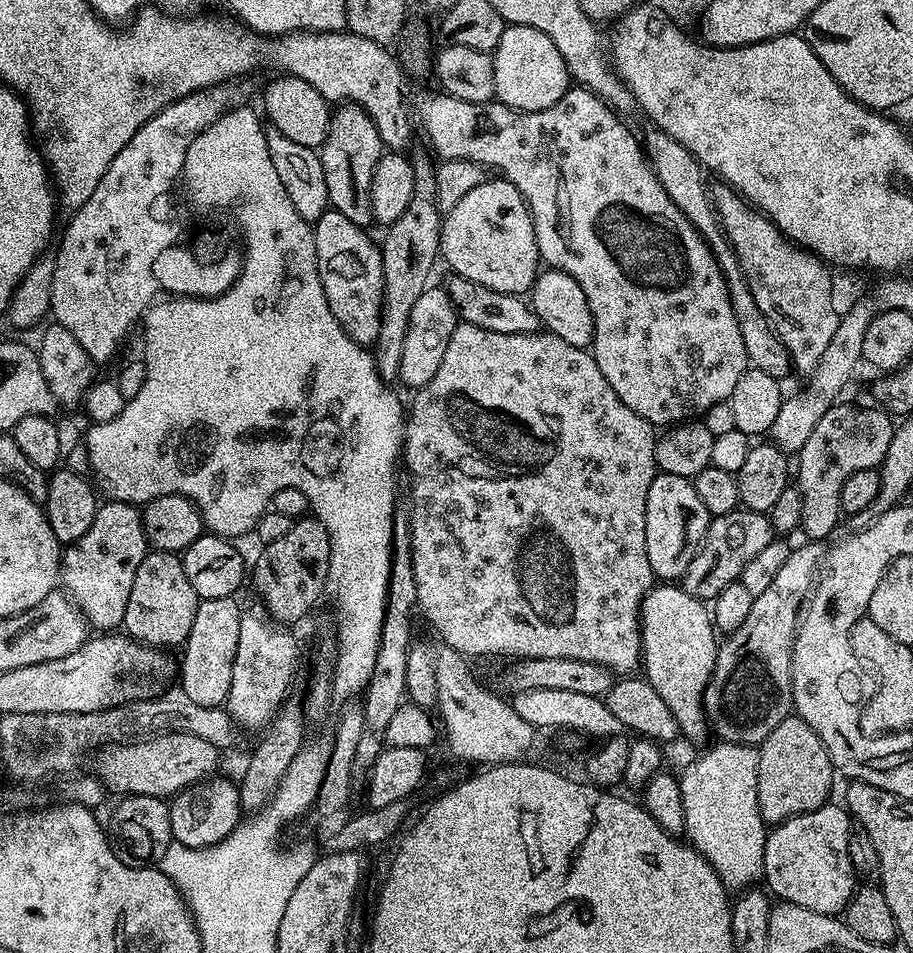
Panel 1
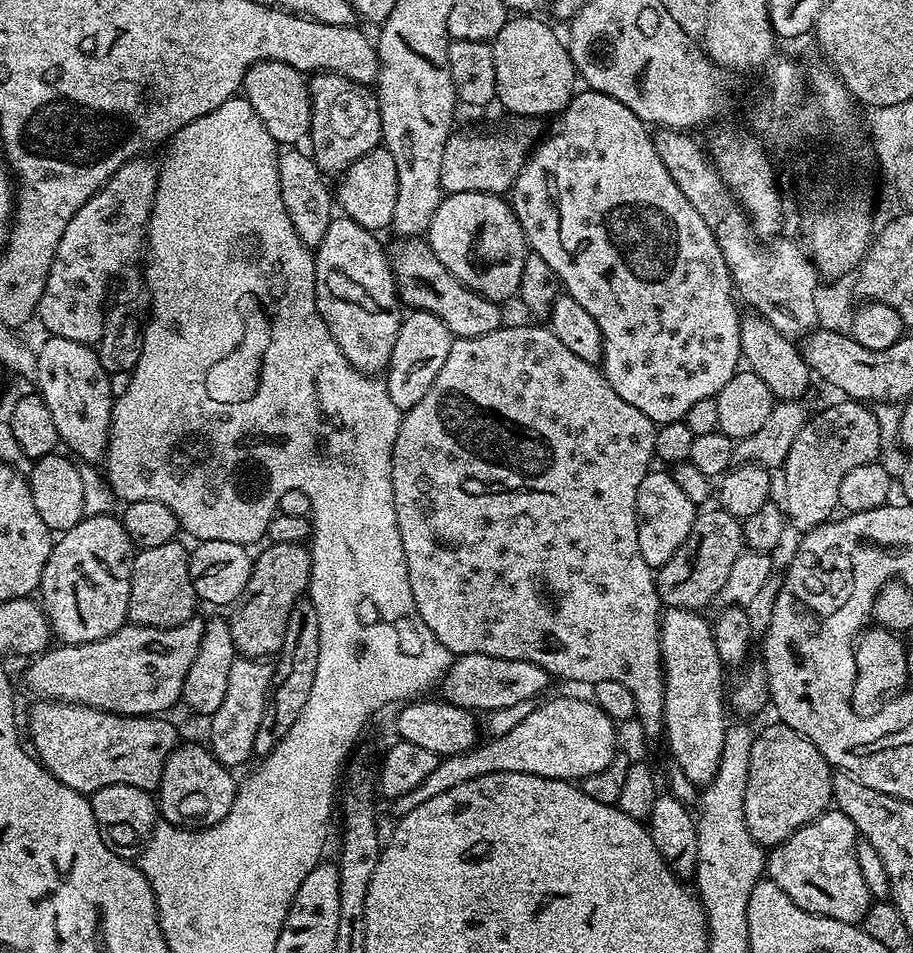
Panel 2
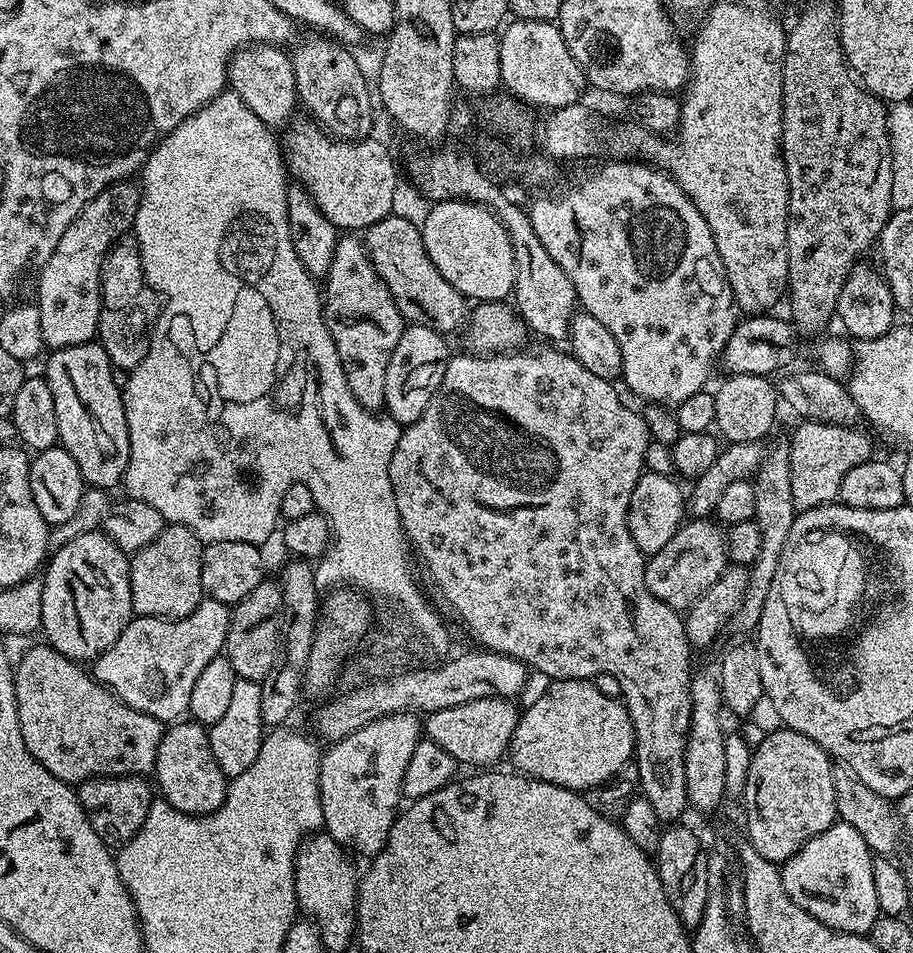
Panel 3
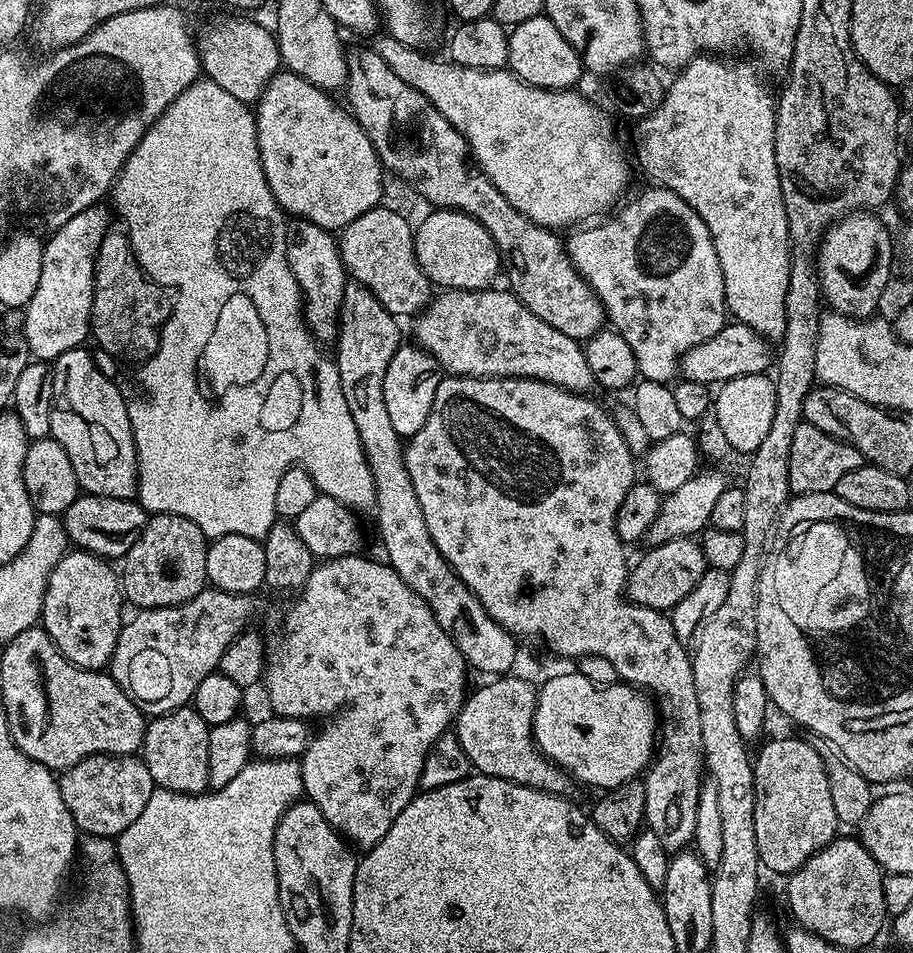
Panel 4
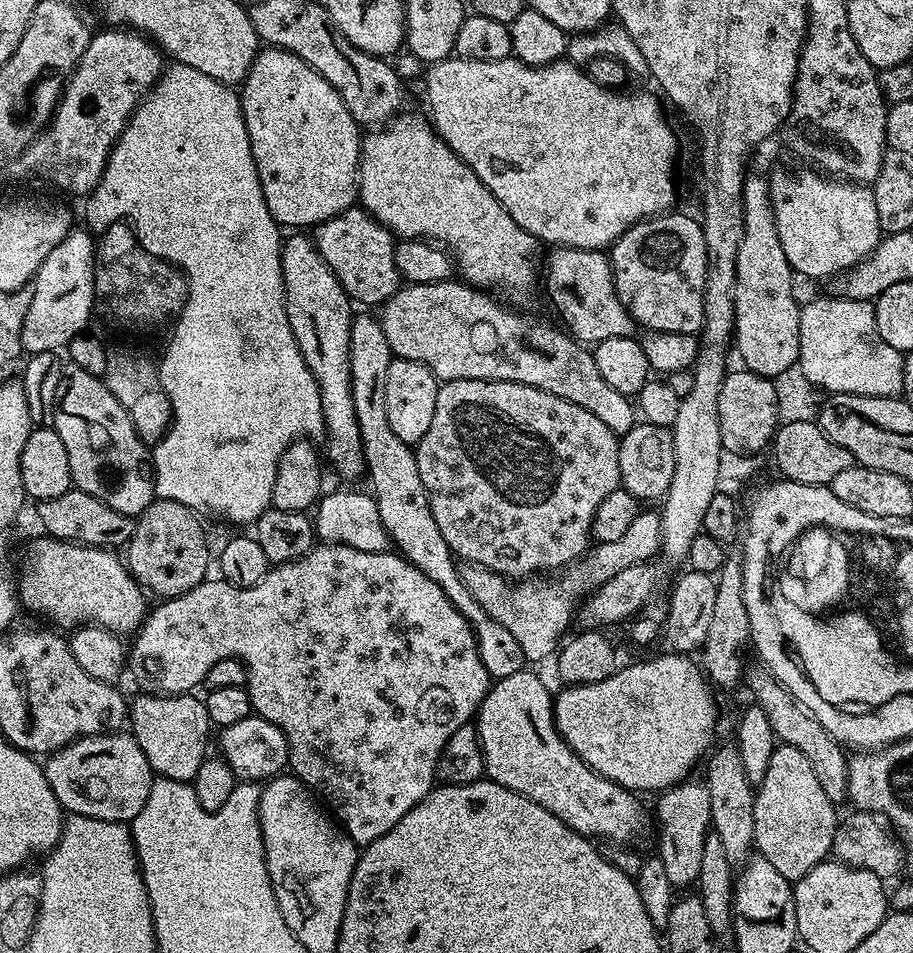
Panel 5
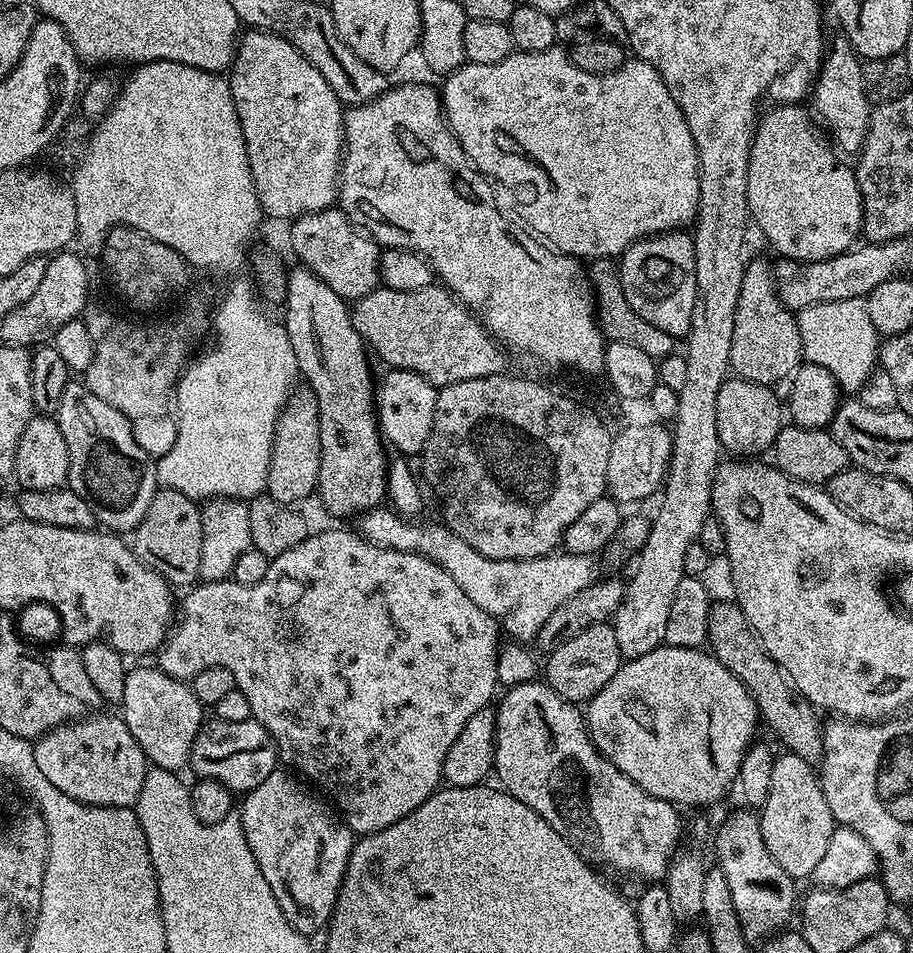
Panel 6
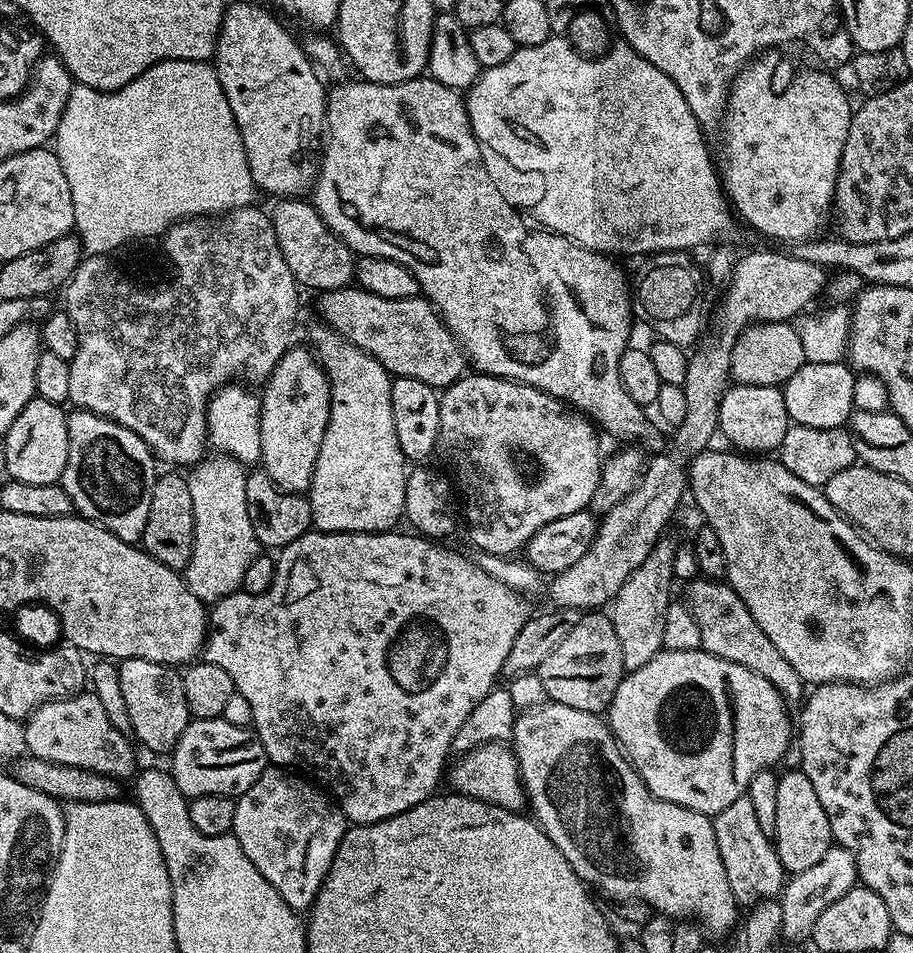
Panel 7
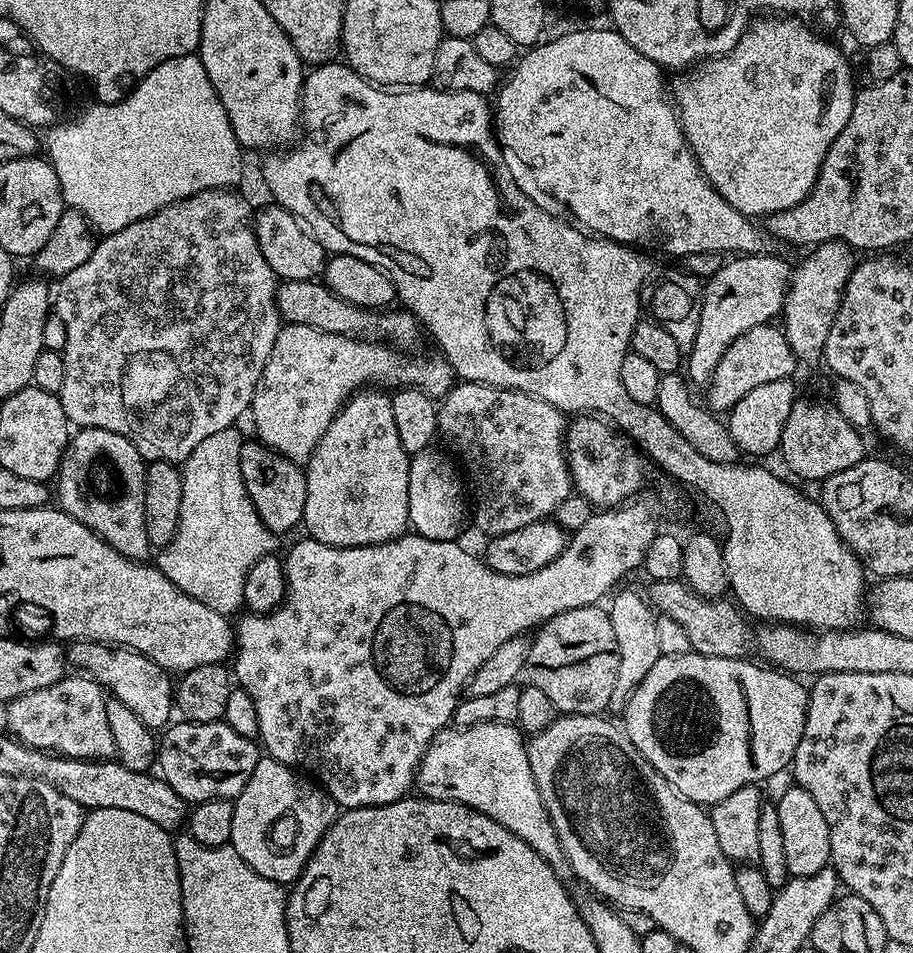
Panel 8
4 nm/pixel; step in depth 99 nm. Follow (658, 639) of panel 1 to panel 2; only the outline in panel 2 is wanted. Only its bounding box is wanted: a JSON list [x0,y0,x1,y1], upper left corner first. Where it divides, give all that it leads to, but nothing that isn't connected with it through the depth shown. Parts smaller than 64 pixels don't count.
[660,608,726,786]

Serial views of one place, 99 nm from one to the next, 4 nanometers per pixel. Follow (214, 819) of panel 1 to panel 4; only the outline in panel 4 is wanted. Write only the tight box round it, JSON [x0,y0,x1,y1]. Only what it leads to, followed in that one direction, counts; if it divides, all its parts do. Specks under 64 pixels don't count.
[142,706,209,794]

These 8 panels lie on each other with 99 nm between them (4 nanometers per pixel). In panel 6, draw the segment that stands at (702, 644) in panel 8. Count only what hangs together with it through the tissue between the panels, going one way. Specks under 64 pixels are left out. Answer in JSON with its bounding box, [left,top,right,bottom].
[707,599,824,766]

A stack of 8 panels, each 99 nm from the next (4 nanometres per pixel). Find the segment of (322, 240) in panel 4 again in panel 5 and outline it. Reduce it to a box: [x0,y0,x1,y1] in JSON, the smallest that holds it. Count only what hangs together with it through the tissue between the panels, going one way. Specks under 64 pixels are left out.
[280,234,366,480]

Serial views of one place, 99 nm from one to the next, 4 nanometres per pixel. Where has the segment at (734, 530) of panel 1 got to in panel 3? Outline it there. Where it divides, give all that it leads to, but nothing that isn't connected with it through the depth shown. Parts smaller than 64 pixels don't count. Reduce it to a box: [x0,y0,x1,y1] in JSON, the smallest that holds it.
[644,518,730,609]

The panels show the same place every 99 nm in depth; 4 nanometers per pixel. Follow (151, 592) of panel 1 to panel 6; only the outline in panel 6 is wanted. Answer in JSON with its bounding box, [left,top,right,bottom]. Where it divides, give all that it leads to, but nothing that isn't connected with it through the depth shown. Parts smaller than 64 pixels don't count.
[130,487,202,585]

